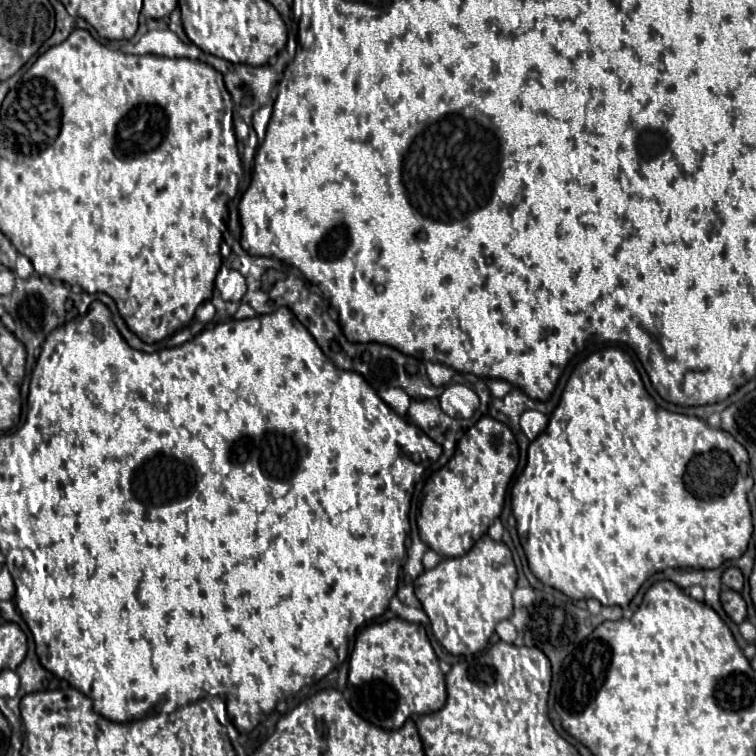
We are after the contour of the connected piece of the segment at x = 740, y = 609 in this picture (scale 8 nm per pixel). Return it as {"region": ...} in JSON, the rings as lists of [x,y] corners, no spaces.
{"region":[[[724,590],[724,592],[720,594],[720,600],[722,600],[724,612],[726,612],[736,624],[740,624],[740,622],[746,620],[746,602],[742,600],[742,596],[740,596],[738,592],[734,592],[734,590]]]}

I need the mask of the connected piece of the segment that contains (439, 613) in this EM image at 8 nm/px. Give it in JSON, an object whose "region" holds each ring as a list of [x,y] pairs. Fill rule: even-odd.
{"region":[[[486,534],[462,558],[446,558],[436,568],[424,570],[414,582],[414,592],[416,592],[418,600],[422,602],[424,612],[430,618],[436,640],[450,654],[466,656],[466,654],[476,654],[476,652],[484,650],[490,636],[494,634],[496,624],[500,620],[506,620],[512,616],[512,592],[516,588],[516,580],[518,580],[518,574],[516,574],[516,566],[514,566],[508,546],[504,546],[504,542],[494,542]]]}

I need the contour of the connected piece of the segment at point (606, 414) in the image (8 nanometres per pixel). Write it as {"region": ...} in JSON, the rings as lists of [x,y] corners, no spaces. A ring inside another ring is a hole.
{"region":[[[606,348],[602,352],[594,352],[592,356],[588,356],[582,364],[578,364],[574,368],[572,376],[564,388],[562,400],[550,416],[546,434],[540,434],[530,444],[528,454],[530,454],[528,464],[512,486],[512,512],[518,522],[520,544],[526,552],[532,574],[542,584],[548,584],[548,586],[564,592],[570,598],[594,598],[604,606],[622,606],[624,608],[634,598],[638,588],[654,572],[660,572],[664,568],[706,568],[706,570],[718,568],[722,562],[740,558],[746,552],[748,540],[752,536],[752,514],[750,514],[750,506],[746,500],[746,494],[752,488],[752,476],[750,476],[750,464],[748,464],[748,454],[746,454],[744,446],[740,442],[736,442],[728,432],[712,430],[706,422],[702,422],[696,416],[684,416],[684,414],[674,414],[674,412],[662,410],[654,402],[654,398],[650,398],[650,394],[646,392],[646,388],[640,380],[640,374],[632,364],[632,358],[618,348]]]}

